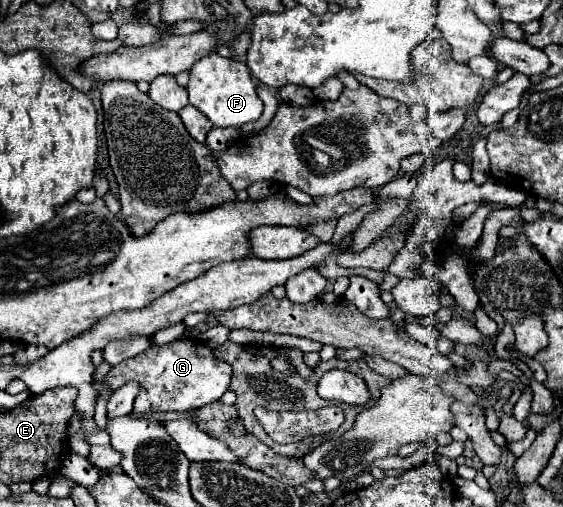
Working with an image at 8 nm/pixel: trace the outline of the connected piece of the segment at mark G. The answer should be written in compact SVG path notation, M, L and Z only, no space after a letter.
M179 338L163 346L153 346L139 356L113 366L107 376L107 382L113 390L123 386L127 380L137 380L141 384L133 412L185 412L221 400L231 384L231 368L227 362L213 356L213 348L209 344L201 340Z

